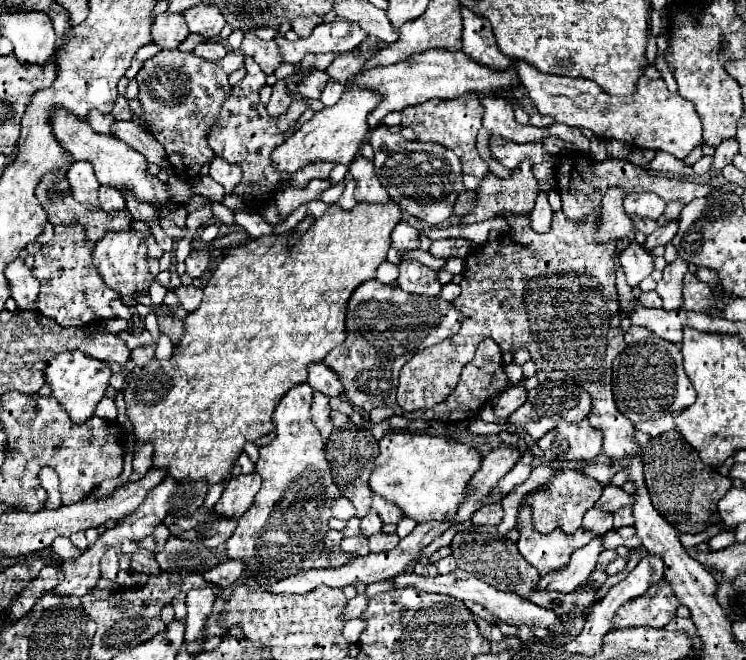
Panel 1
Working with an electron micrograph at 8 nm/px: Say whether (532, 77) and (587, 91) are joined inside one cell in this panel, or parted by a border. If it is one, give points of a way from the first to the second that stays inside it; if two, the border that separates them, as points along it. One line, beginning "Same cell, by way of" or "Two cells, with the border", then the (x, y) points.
Same cell, by way of (580, 86)

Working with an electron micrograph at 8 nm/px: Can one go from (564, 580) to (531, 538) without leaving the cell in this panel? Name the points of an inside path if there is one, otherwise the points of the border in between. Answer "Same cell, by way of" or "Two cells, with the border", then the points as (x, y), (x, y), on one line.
Two cells, with the border (541, 577), (546, 577), (548, 574), (557, 573), (558, 570), (565, 569), (568, 562), (570, 562), (570, 558), (573, 557), (573, 553), (587, 545)

